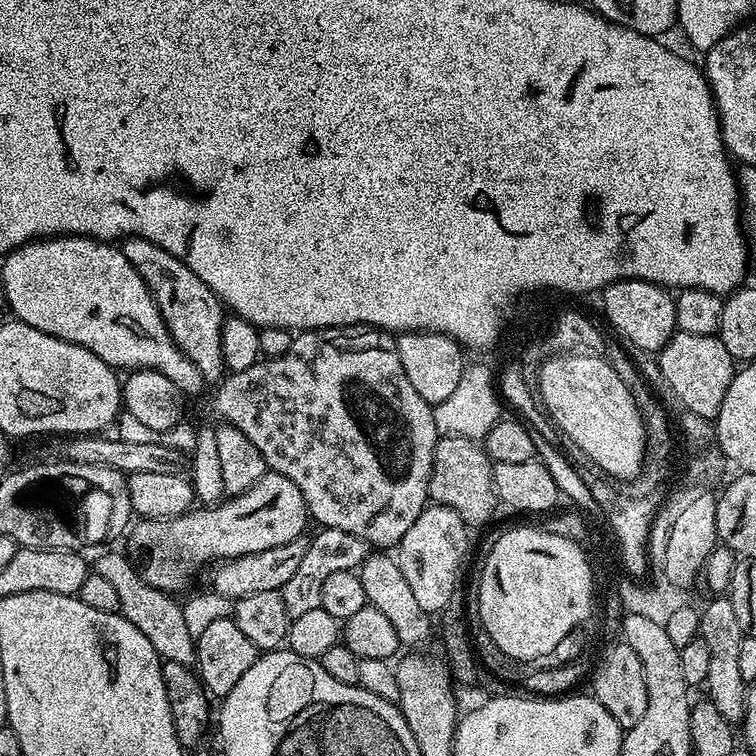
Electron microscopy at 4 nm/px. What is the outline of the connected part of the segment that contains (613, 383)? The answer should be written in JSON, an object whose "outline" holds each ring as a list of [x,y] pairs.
{"outline":[[[575,354],[556,355],[551,359],[545,361],[539,370],[539,389],[541,392],[541,400],[543,400],[547,413],[558,427],[563,430],[566,435],[574,440],[575,445],[583,451],[584,454],[588,455],[594,463],[602,468],[606,474],[616,476],[619,480],[632,480],[638,474],[644,464],[644,455],[646,449],[646,433],[645,433],[645,422],[640,416],[640,410],[636,405],[635,398],[631,396],[630,390],[627,388],[625,383],[622,382],[621,378],[618,378],[618,374],[615,372],[613,365],[607,360],[604,361],[600,356],[594,356],[598,354],[588,354],[592,356],[574,356]]]}

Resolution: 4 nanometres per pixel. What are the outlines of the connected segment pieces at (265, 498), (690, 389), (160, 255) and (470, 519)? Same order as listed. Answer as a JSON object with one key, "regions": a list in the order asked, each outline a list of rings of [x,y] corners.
{"regions":[[[[271,470],[258,478],[250,490],[224,498],[213,508],[198,508],[173,520],[141,519],[140,525],[131,529],[127,551],[142,566],[144,580],[150,586],[179,594],[191,582],[200,564],[236,560],[246,554],[274,550],[274,546],[286,546],[286,542],[301,539],[305,535],[304,527],[310,524],[302,490],[290,478]]],[[[677,331],[676,335],[671,336],[666,342],[666,346],[660,349],[658,359],[667,391],[672,391],[685,404],[683,407],[687,411],[701,415],[702,418],[711,422],[715,421],[718,410],[722,406],[722,398],[726,398],[726,390],[730,390],[730,382],[738,371],[730,350],[726,350],[726,346],[722,346],[719,335],[703,336]]],[[[141,236],[127,237],[119,245],[122,254],[126,254],[126,262],[142,274],[142,278],[152,291],[152,296],[156,299],[162,318],[182,354],[202,370],[205,381],[216,382],[225,375],[226,365],[224,363],[224,321],[226,319],[226,309],[206,282],[190,270],[170,250],[162,250],[154,242],[150,242]]],[[[441,435],[432,455],[428,483],[429,501],[454,510],[469,526],[486,523],[495,514],[496,508],[498,509],[498,497],[492,477],[493,461],[488,459],[487,451],[483,447],[476,446],[477,441],[470,437]]]]}

